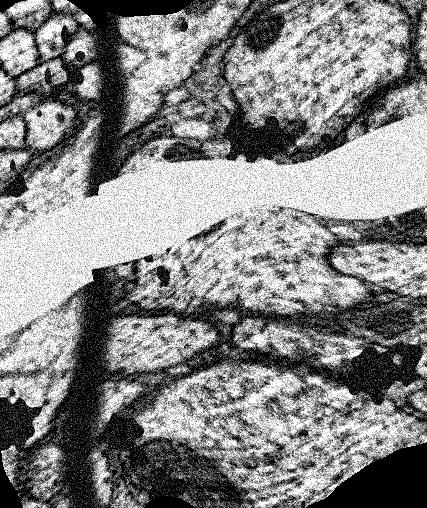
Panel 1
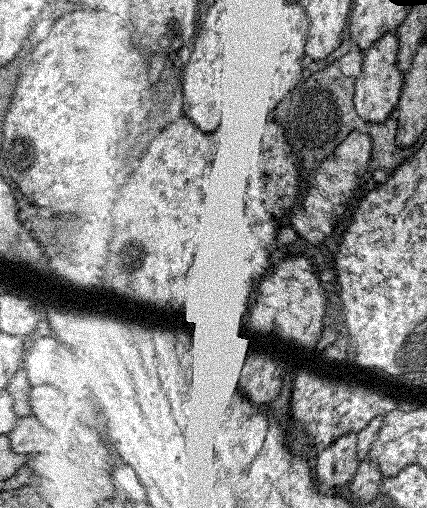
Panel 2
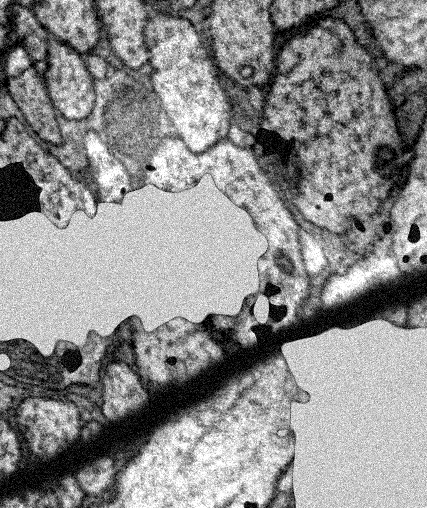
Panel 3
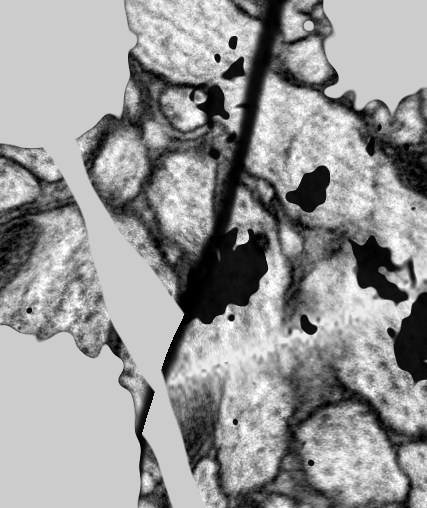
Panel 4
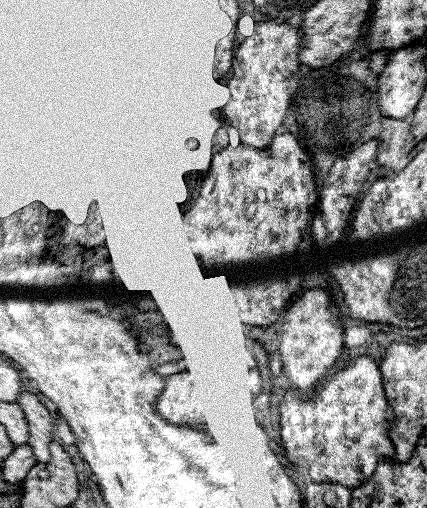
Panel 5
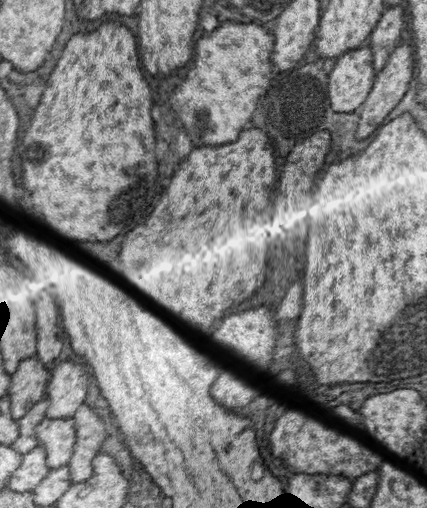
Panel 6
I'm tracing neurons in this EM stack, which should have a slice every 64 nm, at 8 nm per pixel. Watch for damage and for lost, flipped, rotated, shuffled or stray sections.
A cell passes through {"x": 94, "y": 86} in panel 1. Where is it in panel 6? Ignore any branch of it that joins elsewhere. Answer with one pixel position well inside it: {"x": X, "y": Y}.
{"x": 49, "y": 348}

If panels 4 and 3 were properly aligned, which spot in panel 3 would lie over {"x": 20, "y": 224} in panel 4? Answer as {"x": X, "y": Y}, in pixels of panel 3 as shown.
{"x": 50, "y": 382}

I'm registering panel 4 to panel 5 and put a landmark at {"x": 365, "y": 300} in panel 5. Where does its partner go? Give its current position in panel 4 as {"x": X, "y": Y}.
{"x": 65, "y": 220}

